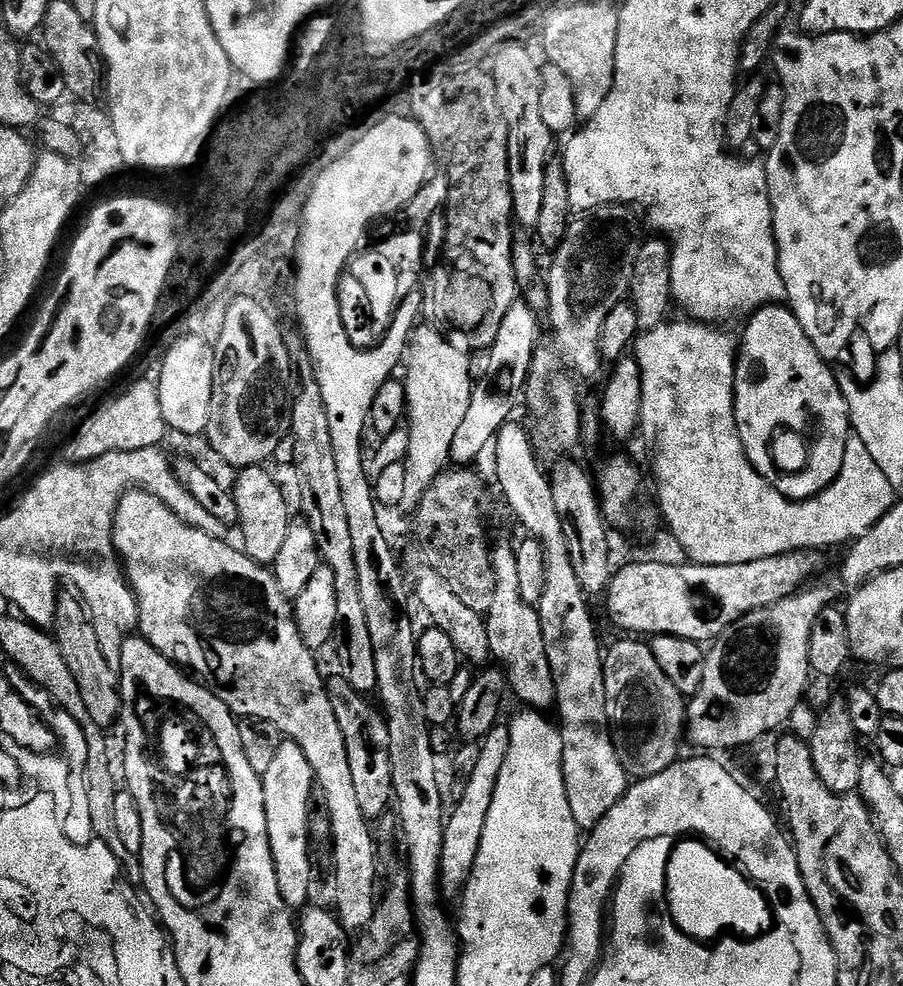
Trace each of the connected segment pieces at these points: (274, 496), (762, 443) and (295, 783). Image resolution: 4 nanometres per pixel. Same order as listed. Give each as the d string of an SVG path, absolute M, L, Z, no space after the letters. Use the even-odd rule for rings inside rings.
M264 466L241 468L236 480L236 488L231 489L232 501L236 503L236 518L240 528L242 551L259 566L275 565L278 554L282 550L282 542L286 542L286 534L290 517L288 504L284 501L284 492L276 485L274 477Z
M769 306L758 312L753 312L744 328L744 337L738 340L738 355L736 357L736 377L734 378L734 402L736 403L736 429L744 447L744 456L757 474L759 474L773 492L777 492L788 502L811 500L822 490L826 490L838 478L844 465L844 451L850 439L850 423L848 405L844 403L841 385L836 385L827 363L817 355L815 349L803 334L803 330L788 306Z
M284 742L277 747L274 762L270 762L270 770L266 770L262 784L262 819L268 838L268 850L272 853L272 865L276 867L280 897L289 909L300 910L309 903L308 886L312 882L312 866L308 862L308 799L312 792L314 796L314 777L310 762L306 762L306 756L297 744Z

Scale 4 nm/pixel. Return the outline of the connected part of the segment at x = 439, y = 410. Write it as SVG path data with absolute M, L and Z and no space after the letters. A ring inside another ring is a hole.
M417 326L410 333L402 361L402 383L406 405L408 454L403 460L406 474L403 507L415 509L424 491L449 467L454 434L470 410L474 375L468 369L469 357L454 350L447 336L431 326Z

